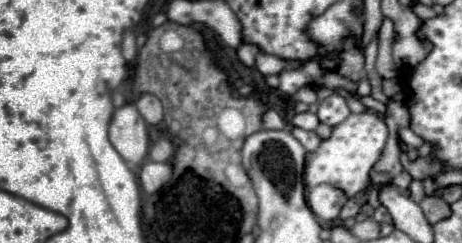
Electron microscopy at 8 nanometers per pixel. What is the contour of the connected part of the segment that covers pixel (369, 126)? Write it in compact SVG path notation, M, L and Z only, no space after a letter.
M373 113L363 115L349 115L343 123L333 127L333 133L327 141L321 141L319 149L307 155L305 163L305 183L309 187L317 187L321 183L331 183L345 191L347 197L363 191L369 185L369 171L379 159L381 149L385 147L387 139L387 125L383 117Z

